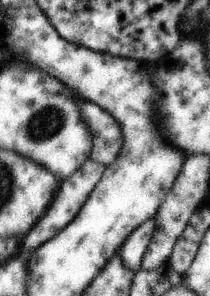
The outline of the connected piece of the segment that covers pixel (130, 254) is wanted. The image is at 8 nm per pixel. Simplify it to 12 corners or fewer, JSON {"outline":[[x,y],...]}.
{"outline":[[154,219],[132,230],[117,255],[135,274],[154,231]]}

